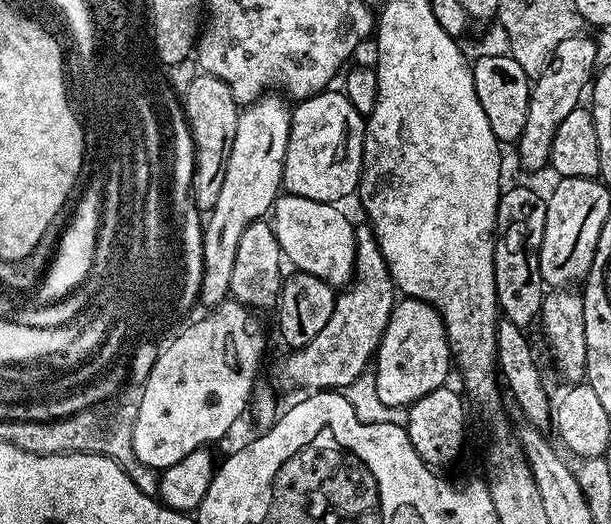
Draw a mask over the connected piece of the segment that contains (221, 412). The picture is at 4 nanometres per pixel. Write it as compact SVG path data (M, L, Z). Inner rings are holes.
M226 299L222 305L215 306L214 309L208 310L204 314L206 317L202 321L197 321L194 325L189 325L166 349L162 348L158 352L155 359L155 367L151 367L148 377L145 378L141 389L141 401L136 402L137 418L135 419L135 427L133 428L133 446L135 447L135 455L139 459L139 463L143 463L147 467L158 471L171 467L175 463L179 463L179 459L183 459L187 455L191 455L191 451L202 447L212 446L212 441L217 441L237 420L241 417L241 412L248 410L251 405L251 398L255 392L255 384L253 380L257 377L257 368L261 365L261 352L265 349L265 333L261 330L261 325L256 321L254 314L245 306L240 305L238 301Z

